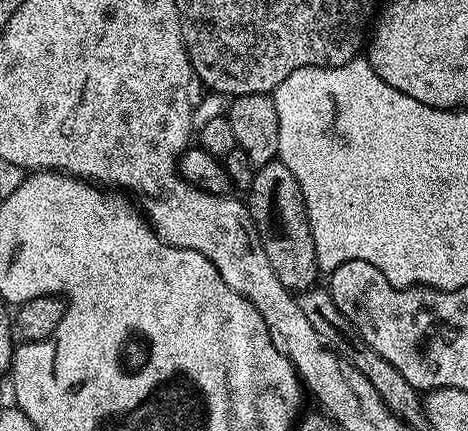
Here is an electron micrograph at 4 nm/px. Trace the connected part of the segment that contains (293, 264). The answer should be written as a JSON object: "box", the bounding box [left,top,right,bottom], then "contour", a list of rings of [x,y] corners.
{"box":[244,158,320,294],"contour":[[[275,158],[261,165],[252,178],[252,186],[245,193],[244,203],[250,209],[250,217],[260,234],[260,246],[264,246],[276,278],[288,291],[295,294],[307,292],[319,283],[320,269],[316,262],[316,246],[312,242],[312,230],[306,213],[304,194],[296,174]]]}

